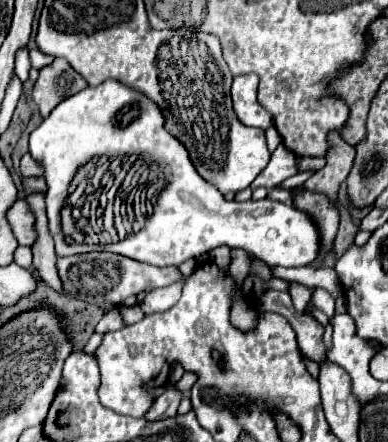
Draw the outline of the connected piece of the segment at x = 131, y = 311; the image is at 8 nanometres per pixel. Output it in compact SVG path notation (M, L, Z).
M121 306L119 310L123 314L125 324L135 324L135 322L141 322L145 318L145 314L143 314L143 310L139 306Z

